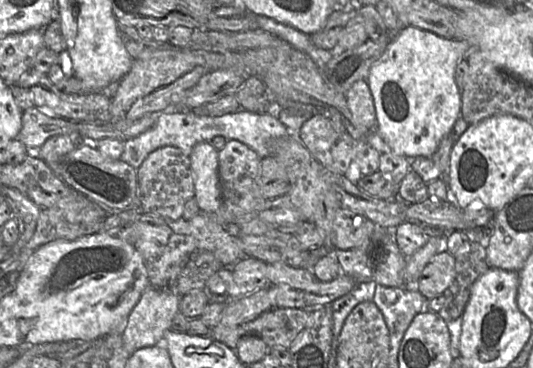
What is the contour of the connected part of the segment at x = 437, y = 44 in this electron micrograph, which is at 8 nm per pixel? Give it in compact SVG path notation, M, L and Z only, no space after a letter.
M406 26L398 31L382 56L371 66L365 81L374 100L375 129L396 154L408 158L431 156L441 140L452 132L461 115L461 91L455 79L455 70L471 46L464 39L447 39L415 26Z

